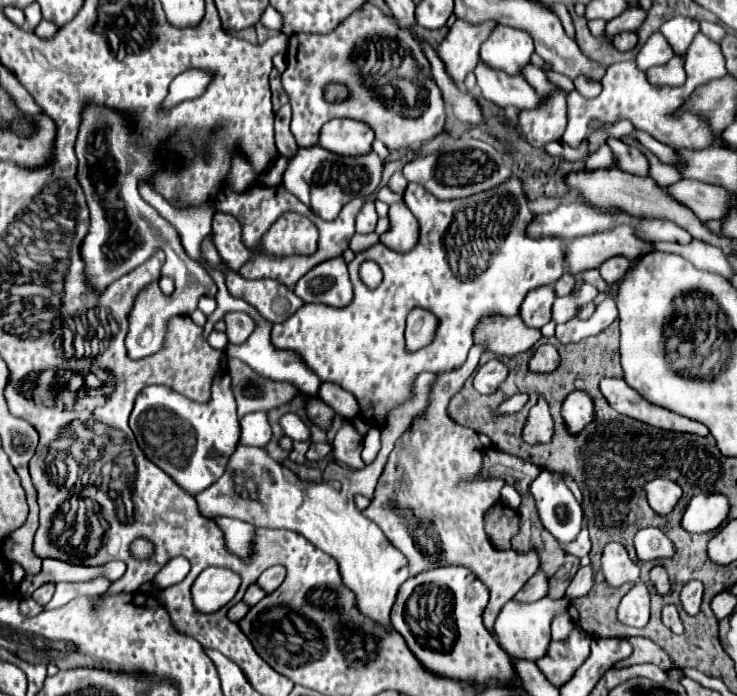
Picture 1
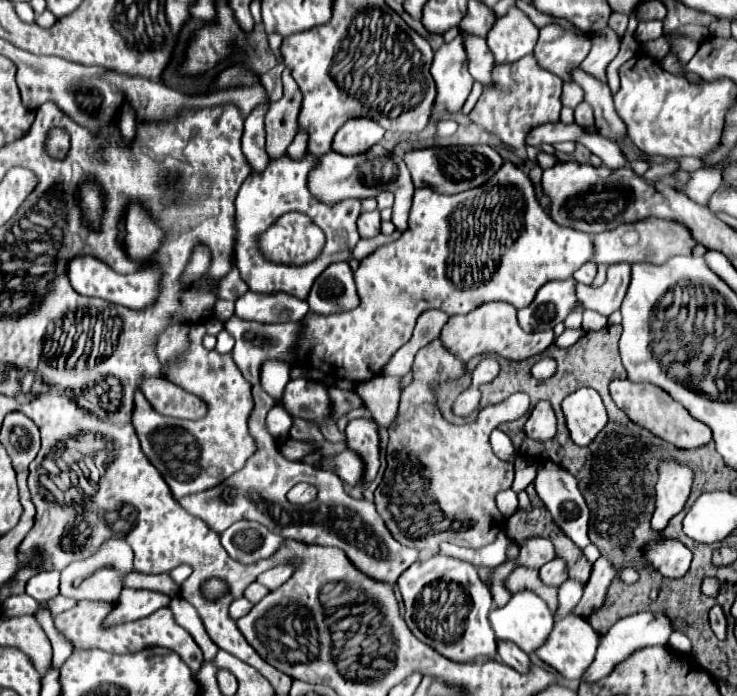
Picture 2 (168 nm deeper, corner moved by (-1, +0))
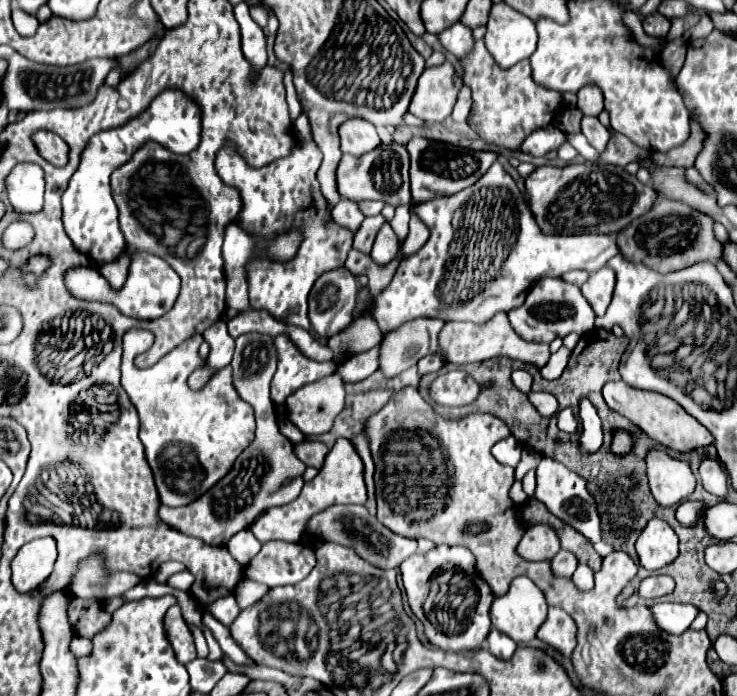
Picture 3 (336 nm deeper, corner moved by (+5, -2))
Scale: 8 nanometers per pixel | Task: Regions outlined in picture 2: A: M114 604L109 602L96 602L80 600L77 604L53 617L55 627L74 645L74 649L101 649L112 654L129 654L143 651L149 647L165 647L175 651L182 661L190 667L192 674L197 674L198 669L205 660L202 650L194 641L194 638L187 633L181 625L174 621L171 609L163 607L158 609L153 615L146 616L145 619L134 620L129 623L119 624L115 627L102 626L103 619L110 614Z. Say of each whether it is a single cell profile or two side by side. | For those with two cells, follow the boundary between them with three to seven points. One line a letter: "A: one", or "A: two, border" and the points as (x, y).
A: one

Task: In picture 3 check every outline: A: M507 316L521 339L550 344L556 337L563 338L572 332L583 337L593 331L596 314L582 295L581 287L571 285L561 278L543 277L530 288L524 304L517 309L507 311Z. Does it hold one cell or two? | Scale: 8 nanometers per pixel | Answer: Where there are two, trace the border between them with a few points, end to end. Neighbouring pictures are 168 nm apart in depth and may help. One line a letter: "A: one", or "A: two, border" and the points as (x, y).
A: one

